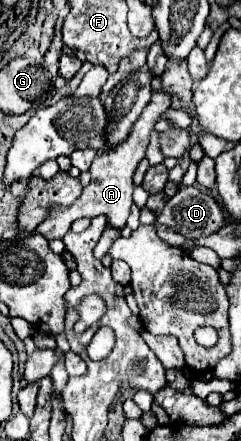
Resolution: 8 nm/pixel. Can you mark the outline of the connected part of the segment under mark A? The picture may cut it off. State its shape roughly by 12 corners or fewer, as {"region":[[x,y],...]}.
{"region":[[156,90],[128,140],[100,152],[92,182],[34,234],[62,238],[78,218],[124,228],[132,176],[172,96]]}

